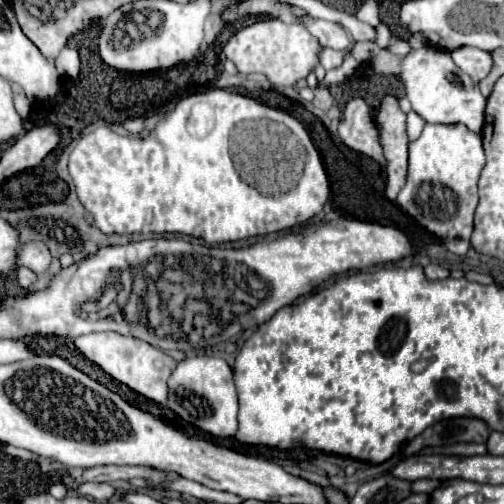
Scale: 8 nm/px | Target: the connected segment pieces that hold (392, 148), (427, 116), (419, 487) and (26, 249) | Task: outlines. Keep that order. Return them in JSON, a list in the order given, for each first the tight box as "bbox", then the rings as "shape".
[{"bbox":[375,95,409,201],"shape":[[[393,95],[383,97],[375,121],[379,131],[379,143],[383,147],[383,155],[387,161],[385,195],[387,199],[395,201],[407,177],[407,143],[409,143],[405,131],[405,113],[399,109],[397,97]]]},{"bbox":[373,47,485,133],"shape":[[[423,47],[411,51],[407,57],[393,55],[389,51],[381,51],[373,57],[373,69],[379,75],[387,77],[387,67],[397,67],[399,77],[405,85],[405,95],[413,105],[413,111],[421,115],[427,123],[443,123],[443,125],[465,125],[473,133],[481,133],[485,123],[485,97],[479,91],[479,85],[463,73],[451,59],[449,51],[439,51],[433,47]]]},{"bbox":[411,479,441,493],"shape":[[[421,479],[413,482],[411,486],[412,493],[431,493],[434,489],[439,487],[441,484],[440,480]]]},{"bbox":[19,241,51,275],"shape":[[[31,241],[31,243],[25,243],[21,247],[21,253],[19,253],[19,265],[25,265],[29,267],[31,271],[35,271],[37,275],[45,273],[51,265],[51,251],[47,249],[47,245],[43,245],[41,241]]]}]

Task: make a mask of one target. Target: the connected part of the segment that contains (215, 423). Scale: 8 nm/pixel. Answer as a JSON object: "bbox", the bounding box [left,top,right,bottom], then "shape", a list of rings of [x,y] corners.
{"bbox":[167,357,237,437],"shape":[[[189,357],[179,361],[175,373],[171,375],[169,381],[169,401],[167,407],[173,409],[181,419],[185,419],[187,423],[215,435],[215,437],[235,437],[237,433],[237,391],[235,391],[235,383],[233,383],[233,371],[227,365],[225,359],[221,357]]]}

